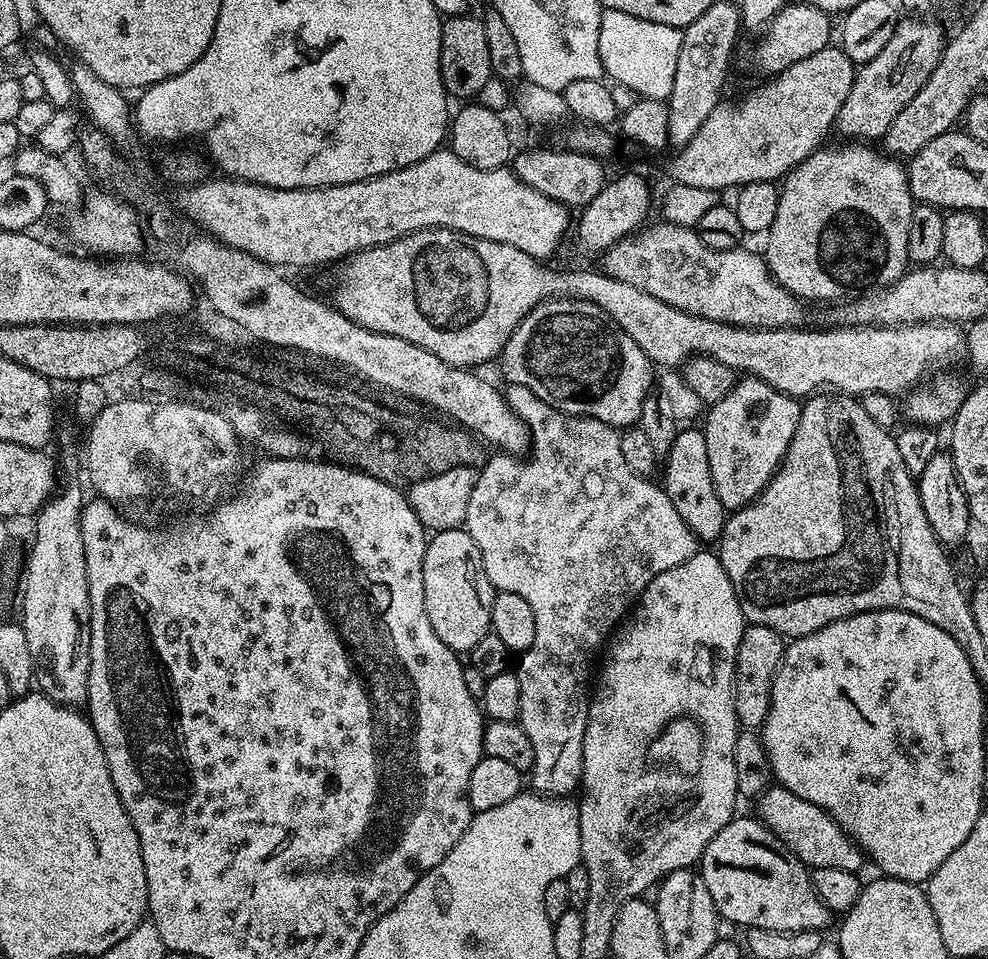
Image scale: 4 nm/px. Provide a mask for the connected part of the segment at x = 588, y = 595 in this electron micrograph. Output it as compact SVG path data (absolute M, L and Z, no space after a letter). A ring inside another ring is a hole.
M557 411L548 421L545 422L544 428L548 432L538 432L538 430L532 432L532 446L530 449L530 455L527 457L528 464L520 464L524 462L517 462L511 455L508 454L496 454L496 457L492 456L491 459L479 469L476 485L474 486L474 494L470 494L470 506L466 506L466 518L464 519L464 528L470 534L470 538L474 538L474 546L478 546L478 550L482 554L482 566L486 566L486 578L490 578L493 589L496 592L513 592L519 594L522 598L526 598L527 604L530 606L530 610L534 610L534 646L527 648L524 653L519 657L520 668L518 667L518 675L520 677L520 685L522 686L522 706L520 707L520 715L518 722L526 730L526 738L530 738L530 746L534 746L534 766L530 773L530 779L532 779L531 787L535 789L539 795L547 796L549 798L564 798L572 791L581 787L584 779L584 759L582 758L582 742L584 741L584 735L586 734L586 718L588 717L588 701L590 699L590 676L588 680L588 671L593 671L594 664L591 664L591 660L597 659L598 653L605 647L606 641L613 635L614 629L629 615L630 609L635 605L636 601L639 600L640 595L646 590L648 583L654 578L658 578L658 574L662 574L662 570L670 570L674 566L678 566L682 562L686 562L686 558L690 558L698 550L698 541L696 535L690 531L686 526L686 522L682 522L681 516L678 514L678 510L674 510L674 502L670 502L670 498L665 494L663 487L659 483L655 484L655 479L647 476L639 476L634 470L630 470L630 466L626 462L626 458L622 458L622 446L620 445L620 432L617 429L610 427L606 422L598 422L593 416L567 416L565 412ZM514 488L516 488L516 514L514 516L506 516L504 512L508 510L514 510Z

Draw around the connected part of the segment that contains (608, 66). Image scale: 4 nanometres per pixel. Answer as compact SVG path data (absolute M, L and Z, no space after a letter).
M603 9L598 30L598 54L602 58L607 79L628 86L646 100L667 101L674 90L674 70L678 70L678 54L682 51L683 31L662 22L646 22L646 18L634 18L634 14L622 14L622 10Z

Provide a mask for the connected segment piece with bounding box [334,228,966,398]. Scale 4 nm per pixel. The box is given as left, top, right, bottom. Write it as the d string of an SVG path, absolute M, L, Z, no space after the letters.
M423 228L401 240L377 244L375 248L347 257L342 267L348 272L336 284L334 304L347 320L361 324L366 330L397 336L408 344L430 350L430 354L438 354L442 362L472 370L477 367L475 364L495 361L526 314L530 314L530 310L538 307L543 300L585 300L606 310L606 314L610 314L610 318L614 318L614 322L618 322L618 326L622 326L622 330L626 330L626 334L638 342L638 350L645 352L653 365L665 364L662 365L665 369L672 370L692 356L709 356L722 362L722 366L730 366L737 374L757 376L759 380L774 386L774 390L797 398L808 398L819 393L823 384L829 384L832 387L829 389L853 398L870 394L900 398L911 392L929 374L944 370L942 368L947 364L963 361L966 356L966 336L959 324L925 322L891 326L832 326L829 332L819 332L809 326L743 328L666 306L666 302L654 298L654 294L646 294L646 290L638 290L638 286L630 286L630 282L622 282L603 270L555 272L548 266L502 242L474 238L470 234L455 232L452 228Z

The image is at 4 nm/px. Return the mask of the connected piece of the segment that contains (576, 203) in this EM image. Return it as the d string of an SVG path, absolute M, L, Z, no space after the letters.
M528 148L525 152L517 151L514 156L514 171L526 186L534 186L546 198L554 198L569 210L585 208L602 190L606 183L604 168L599 159L584 152L574 152L558 148Z

